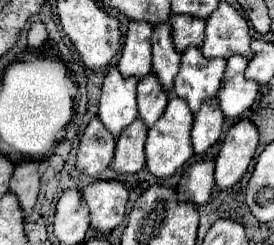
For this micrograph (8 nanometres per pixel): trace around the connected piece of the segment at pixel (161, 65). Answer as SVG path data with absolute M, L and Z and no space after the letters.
M162 24L160 28L154 28L154 34L152 34L152 72L156 74L164 92L170 96L172 88L174 88L174 76L178 74L178 68L180 68L180 54L172 46L168 26L170 24Z

